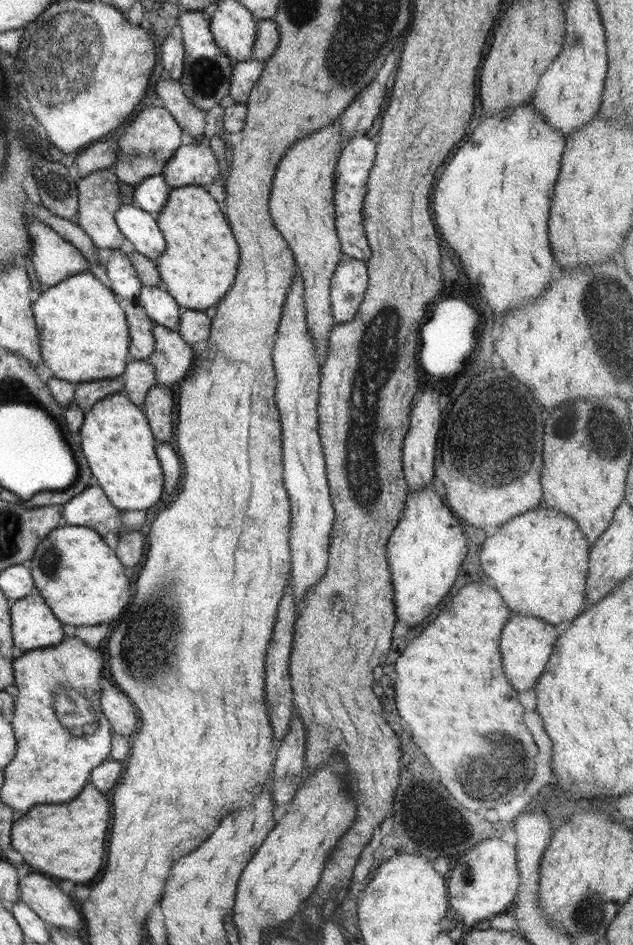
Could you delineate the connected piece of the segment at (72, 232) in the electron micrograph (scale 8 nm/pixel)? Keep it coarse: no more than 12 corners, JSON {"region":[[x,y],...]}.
{"region":[[39,207],[29,215],[44,220],[64,240],[86,257],[98,264],[98,248],[78,223],[49,213]]}

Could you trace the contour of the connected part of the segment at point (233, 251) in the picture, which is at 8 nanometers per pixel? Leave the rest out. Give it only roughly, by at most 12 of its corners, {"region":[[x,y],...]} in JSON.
{"region":[[205,187],[169,192],[156,260],[177,333],[207,340],[238,244]]}

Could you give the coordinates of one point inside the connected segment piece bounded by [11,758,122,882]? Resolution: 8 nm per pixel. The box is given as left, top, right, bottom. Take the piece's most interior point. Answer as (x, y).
(64, 840)

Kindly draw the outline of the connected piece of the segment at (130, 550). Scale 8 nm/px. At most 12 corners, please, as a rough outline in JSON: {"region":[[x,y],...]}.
{"region":[[68,524],[37,544],[34,587],[63,624],[112,622],[147,537],[113,549]]}

